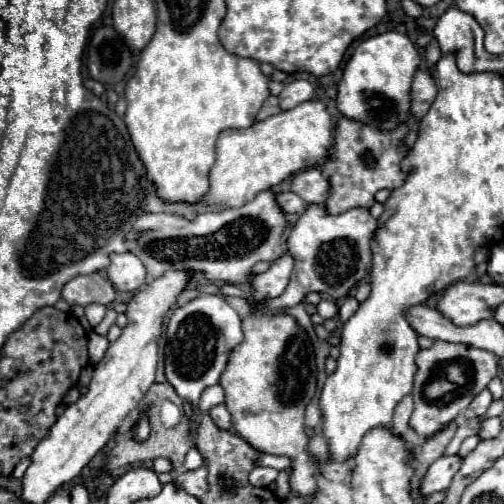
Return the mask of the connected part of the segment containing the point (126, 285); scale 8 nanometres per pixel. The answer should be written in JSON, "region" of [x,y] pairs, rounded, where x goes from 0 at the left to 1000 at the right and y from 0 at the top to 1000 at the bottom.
{"region":[[[222,502],[210,542],[230,577],[274,577],[290,562],[290,530],[266,502]]]}

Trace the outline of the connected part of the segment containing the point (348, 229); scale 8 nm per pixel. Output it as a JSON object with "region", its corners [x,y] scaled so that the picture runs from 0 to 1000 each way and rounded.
{"region":[[[611,407],[579,446],[567,474],[571,502],[583,510],[575,562],[556,593],[540,593],[528,601],[528,617],[583,609],[599,601],[615,577],[651,581],[663,593],[687,589],[690,577],[710,565],[734,538],[730,526],[738,522],[738,506],[730,498],[730,474],[738,478],[746,454],[750,438],[734,427],[730,415],[694,415],[679,427],[655,427],[635,407]]]}

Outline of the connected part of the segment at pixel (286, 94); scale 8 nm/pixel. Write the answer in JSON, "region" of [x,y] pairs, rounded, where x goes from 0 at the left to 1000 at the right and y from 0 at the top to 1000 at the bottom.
{"region":[[[583,157],[583,161],[567,165],[560,185],[552,188],[556,216],[579,216],[579,212],[587,212],[587,208],[595,208],[603,200],[615,200],[619,188],[623,188],[623,177],[619,177],[619,169],[611,161]]]}

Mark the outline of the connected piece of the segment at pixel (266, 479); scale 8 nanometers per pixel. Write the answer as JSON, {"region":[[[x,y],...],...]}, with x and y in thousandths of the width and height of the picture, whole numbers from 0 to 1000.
{"region":[[[508,927],[496,938],[496,958],[508,966],[532,966],[540,954],[548,954],[552,935],[540,927]]]}

